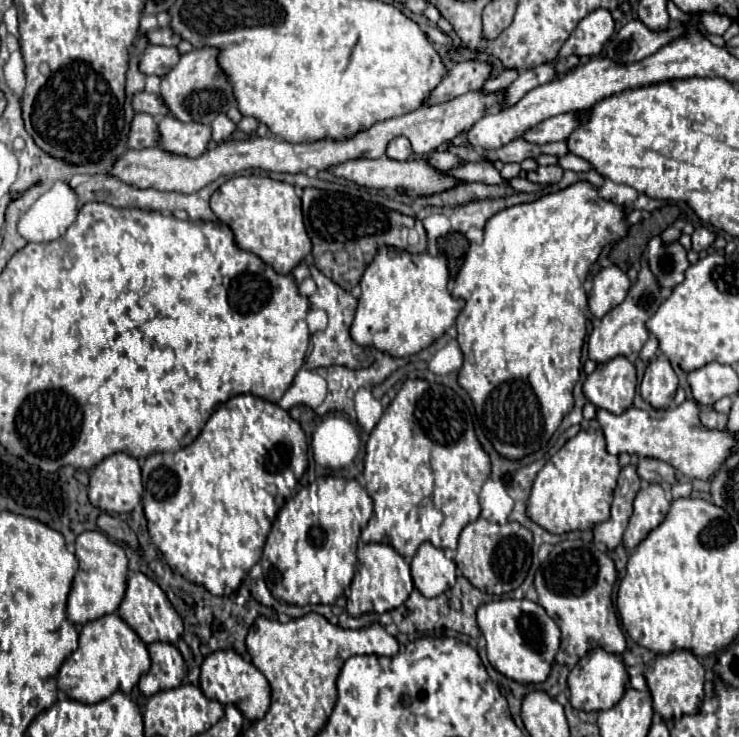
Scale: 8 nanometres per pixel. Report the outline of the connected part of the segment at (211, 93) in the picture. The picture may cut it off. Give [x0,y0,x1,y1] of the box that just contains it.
[159,46,235,124]

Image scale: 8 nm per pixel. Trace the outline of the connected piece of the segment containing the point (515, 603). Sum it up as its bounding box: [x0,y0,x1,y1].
[477,598,559,684]

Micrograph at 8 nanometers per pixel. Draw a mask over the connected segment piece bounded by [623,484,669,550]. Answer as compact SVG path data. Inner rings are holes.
M647 484L639 490L635 498L635 510L629 520L629 526L623 534L623 546L625 550L633 550L639 546L639 542L663 522L667 516L669 502L665 498L665 492L659 484Z

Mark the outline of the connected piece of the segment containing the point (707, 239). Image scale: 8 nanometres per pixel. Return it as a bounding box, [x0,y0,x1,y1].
[691,226,715,252]

